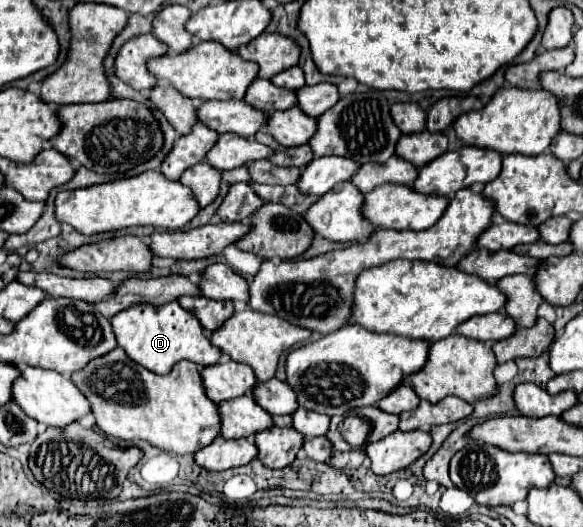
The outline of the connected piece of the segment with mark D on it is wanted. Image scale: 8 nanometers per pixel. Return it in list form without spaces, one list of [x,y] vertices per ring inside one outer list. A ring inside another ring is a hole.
[[[177,301],[153,307],[153,305],[133,305],[111,319],[117,343],[125,353],[139,365],[159,375],[165,375],[179,361],[191,361],[203,367],[215,365],[221,359],[221,351],[211,345],[205,335],[205,329],[195,315],[185,311]]]

